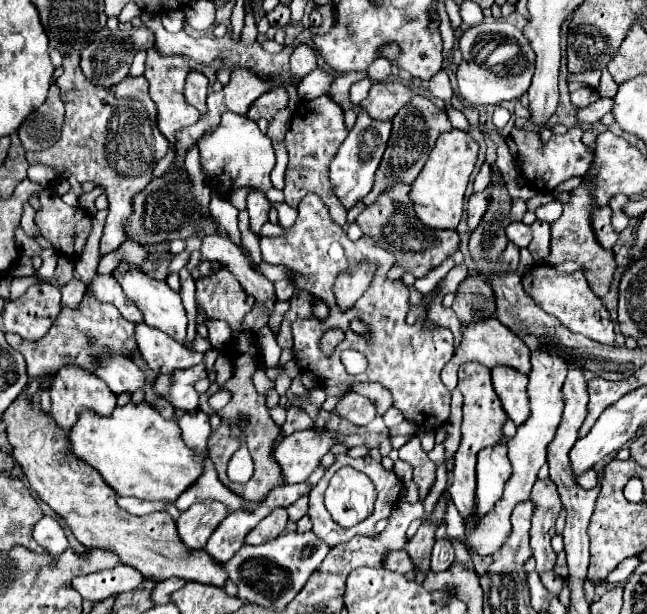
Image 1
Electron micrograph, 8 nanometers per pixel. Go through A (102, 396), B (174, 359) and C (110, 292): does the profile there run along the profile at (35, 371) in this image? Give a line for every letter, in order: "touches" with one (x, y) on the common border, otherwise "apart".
A: touches (74, 366)
B: touches (135, 338)
C: touches (113, 305)

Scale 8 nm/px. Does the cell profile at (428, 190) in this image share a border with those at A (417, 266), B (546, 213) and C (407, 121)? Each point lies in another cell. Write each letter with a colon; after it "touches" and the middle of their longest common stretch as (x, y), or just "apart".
A: touches (419, 218)
B: apart
C: touches (429, 153)

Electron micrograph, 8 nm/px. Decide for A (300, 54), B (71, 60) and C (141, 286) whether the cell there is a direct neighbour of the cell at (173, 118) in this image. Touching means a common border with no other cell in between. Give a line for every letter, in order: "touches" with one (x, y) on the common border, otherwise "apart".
A: apart
B: touches (156, 110)
C: apart

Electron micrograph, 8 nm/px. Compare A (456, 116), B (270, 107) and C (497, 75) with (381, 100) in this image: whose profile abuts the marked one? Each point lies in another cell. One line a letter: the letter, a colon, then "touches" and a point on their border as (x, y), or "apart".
A: apart
B: apart
C: apart

